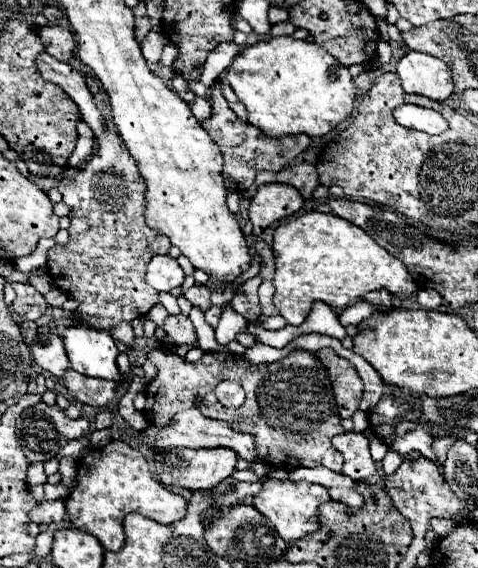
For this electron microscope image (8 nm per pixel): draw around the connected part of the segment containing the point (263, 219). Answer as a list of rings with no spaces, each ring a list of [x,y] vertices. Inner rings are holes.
[[[266,183],[260,185],[250,201],[248,217],[254,225],[254,235],[260,235],[268,225],[298,213],[304,205],[302,195],[292,185]]]

